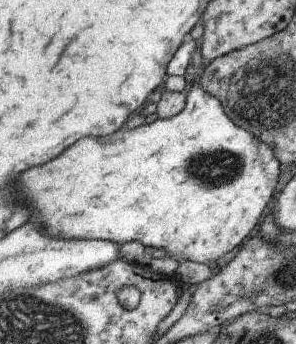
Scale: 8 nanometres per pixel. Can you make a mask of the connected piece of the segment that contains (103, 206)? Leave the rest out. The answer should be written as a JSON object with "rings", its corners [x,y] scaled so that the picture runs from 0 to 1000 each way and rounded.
{"rings":[[[662,224],[649,235],[642,262],[625,270],[625,305],[608,326],[568,343],[530,340],[520,352],[473,360],[466,372],[446,372],[446,378],[405,372],[385,390],[351,395],[351,401],[284,401],[284,407],[243,419],[236,430],[223,430],[203,453],[189,453],[189,465],[169,465],[162,477],[142,477],[142,483],[122,483],[115,494],[81,500],[81,512],[68,512],[54,547],[81,547],[81,576],[88,576],[88,593],[101,599],[101,640],[115,651],[128,651],[128,672],[142,674],[155,689],[270,698],[338,695],[378,701],[395,712],[459,698],[486,718],[554,727],[557,744],[595,747],[588,756],[605,765],[645,756],[649,762],[679,762],[726,776],[736,750],[750,750],[784,721],[797,721],[831,692],[831,683],[845,680],[845,669],[868,657],[878,645],[872,637],[885,628],[899,593],[912,587],[912,576],[932,570],[926,541],[932,541],[946,488],[943,474],[922,442],[919,419],[909,427],[899,416],[878,413],[851,387],[804,372],[757,331],[740,288],[693,270]]]}

